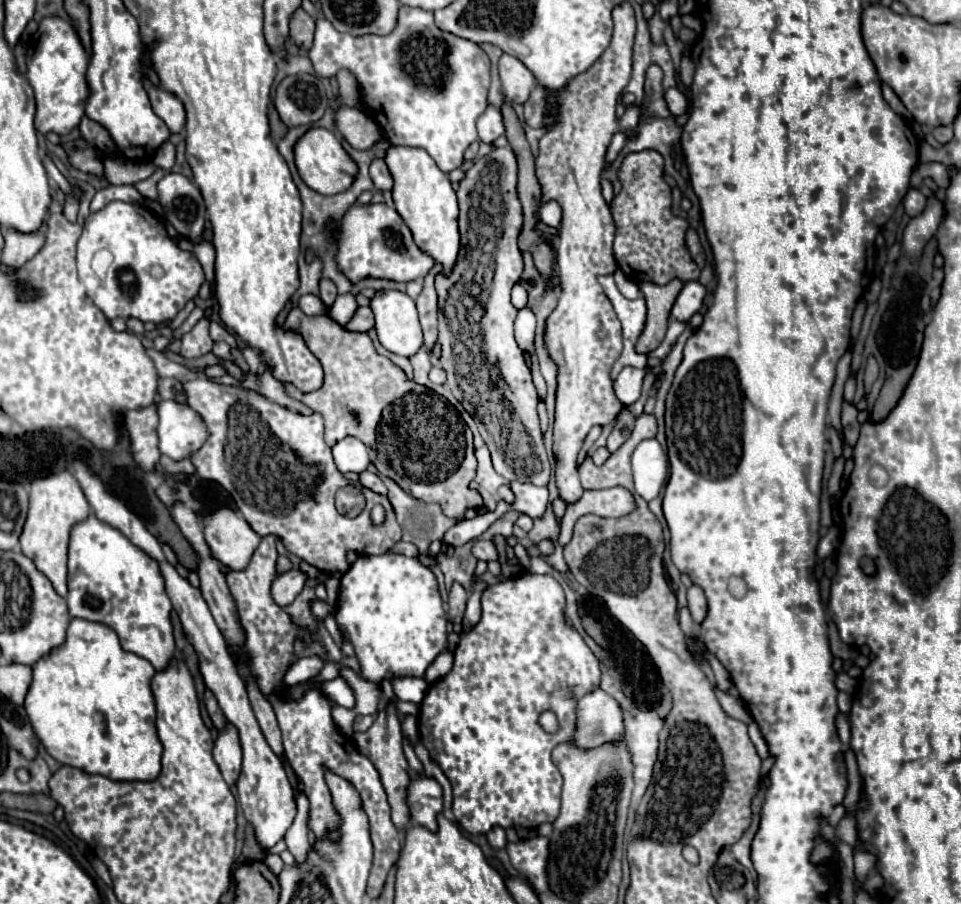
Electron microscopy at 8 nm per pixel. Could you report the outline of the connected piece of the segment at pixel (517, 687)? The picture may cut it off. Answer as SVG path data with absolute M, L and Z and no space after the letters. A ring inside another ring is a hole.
M522 573L516 579L504 579L496 585L490 585L484 593L482 593L482 617L480 621L466 633L460 635L460 643L454 651L454 665L452 671L434 681L422 703L420 703L420 713L418 713L418 731L420 731L420 739L424 743L424 747L428 749L432 761L436 761L440 765L440 769L444 771L444 775L450 779L452 789L454 789L454 803L452 803L452 811L456 821L460 823L460 827L470 833L470 835L480 835L480 833L488 833L494 825L500 825L504 829L508 827L528 827L528 829L536 829L540 823L552 823L556 821L558 813L560 813L560 791L562 791L562 775L556 769L556 765L550 759L552 749L558 743L564 743L570 739L570 735L574 735L574 711L578 705L578 699L582 695L588 695L590 691L594 691L594 687L600 685L600 661L596 659L596 655L590 651L590 647L586 645L586 641L582 639L582 635L568 625L566 621L566 597L564 591L560 587L560 583L552 577L552 575L534 575L534 573ZM542 711L554 711L558 715L558 723L560 729L558 733L550 735L546 733L540 723L538 717Z

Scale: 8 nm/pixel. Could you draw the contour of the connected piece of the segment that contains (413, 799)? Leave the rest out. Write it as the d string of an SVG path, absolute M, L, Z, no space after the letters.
M412 779L408 787L408 807L416 825L426 827L428 831L436 831L436 817L442 813L442 789L436 779Z

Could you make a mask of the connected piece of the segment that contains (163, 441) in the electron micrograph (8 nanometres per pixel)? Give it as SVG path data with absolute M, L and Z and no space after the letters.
M160 401L160 453L174 461L192 457L208 439L208 429L202 417L188 405L178 401Z

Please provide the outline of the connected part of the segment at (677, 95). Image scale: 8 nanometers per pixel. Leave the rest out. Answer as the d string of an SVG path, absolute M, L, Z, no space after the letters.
M676 87L668 89L666 91L666 103L668 103L668 109L670 109L672 115L678 117L678 115L684 115L686 113L688 101L686 101L686 97L684 97L684 93L680 89L676 89Z

